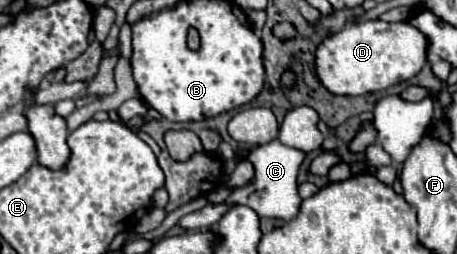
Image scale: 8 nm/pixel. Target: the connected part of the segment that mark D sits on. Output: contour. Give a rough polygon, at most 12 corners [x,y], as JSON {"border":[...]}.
{"border":[[361,21],[319,45],[335,95],[415,77],[427,37],[411,23]]}

